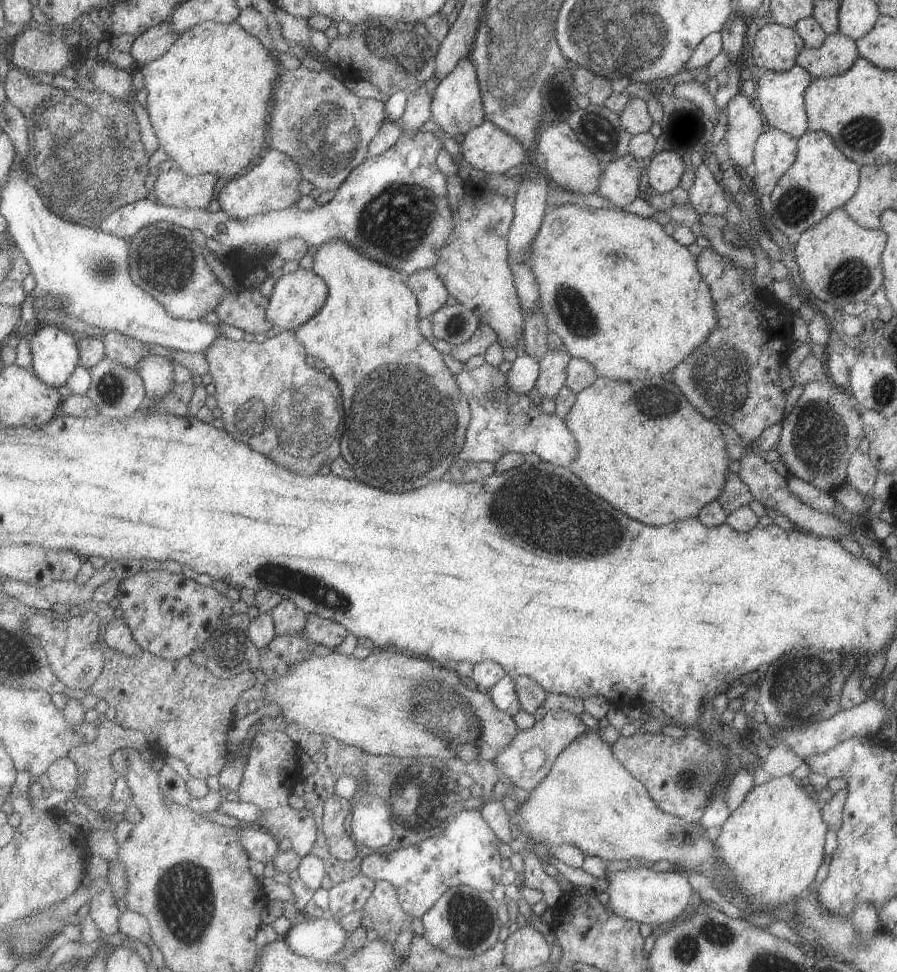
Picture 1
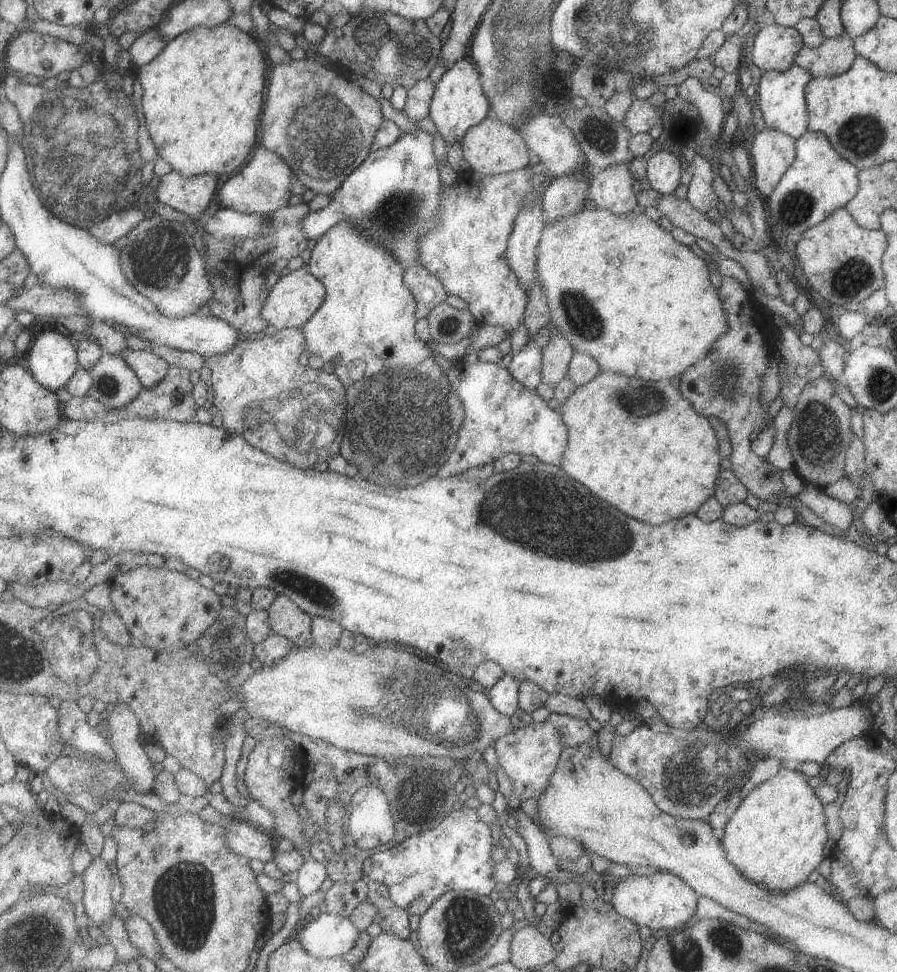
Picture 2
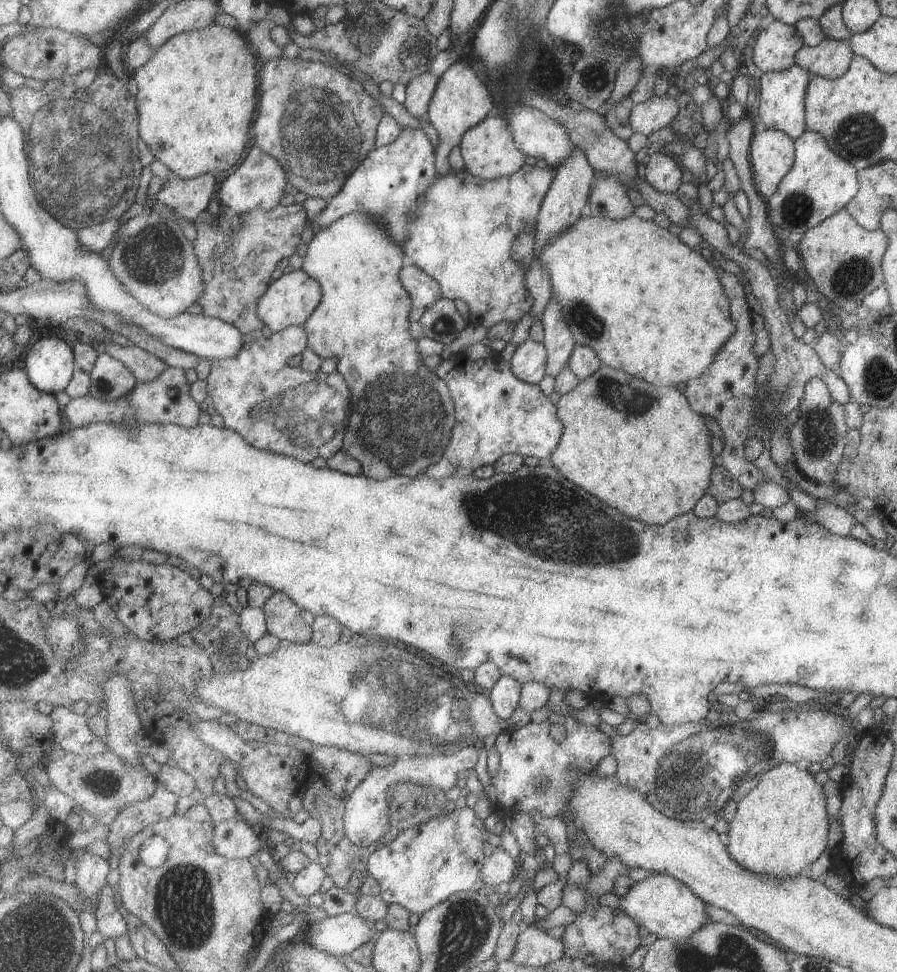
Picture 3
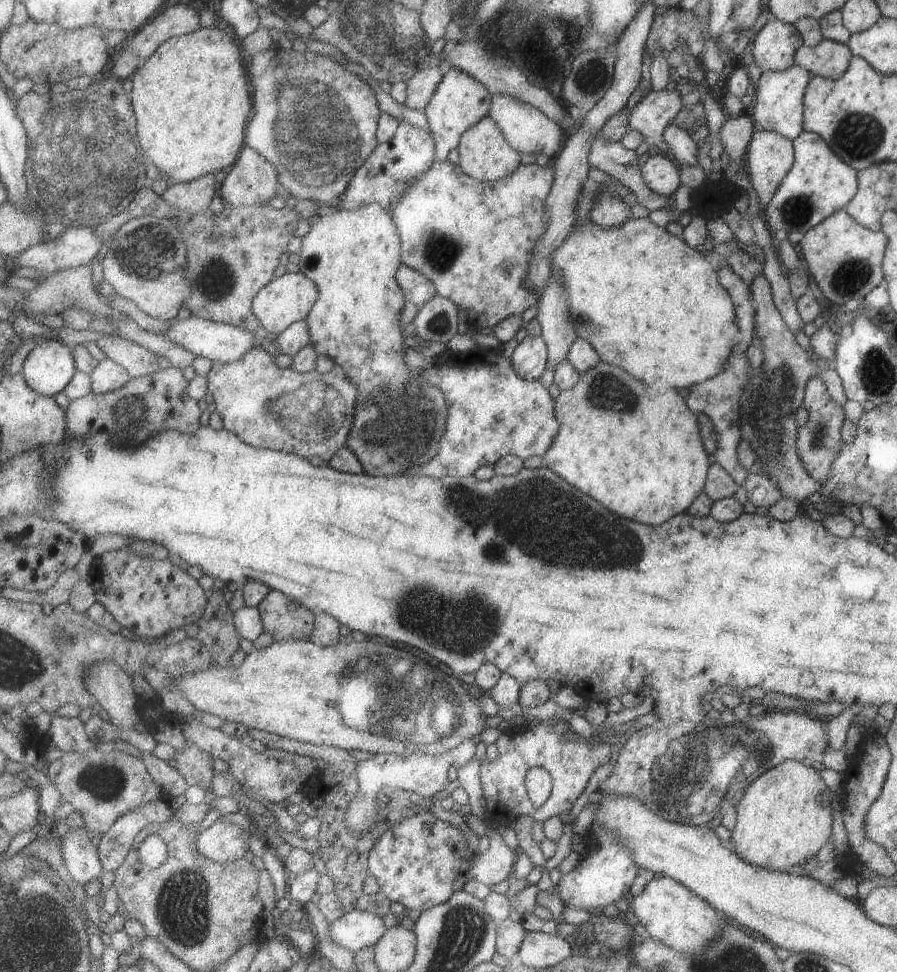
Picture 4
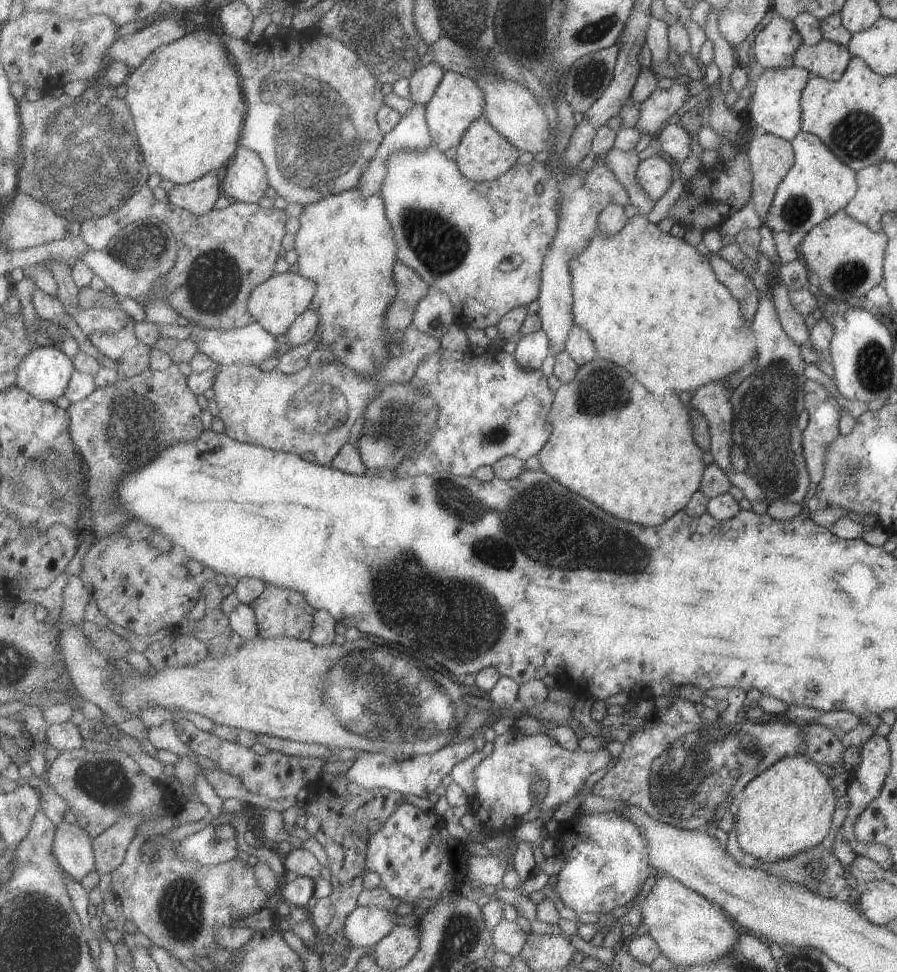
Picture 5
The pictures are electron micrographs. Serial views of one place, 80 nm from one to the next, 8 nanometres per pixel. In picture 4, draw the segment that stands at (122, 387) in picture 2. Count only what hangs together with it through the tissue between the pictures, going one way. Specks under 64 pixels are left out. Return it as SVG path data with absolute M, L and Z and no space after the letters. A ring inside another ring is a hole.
M110 356L100 361L99 366L91 374L93 392L100 394L110 393L128 384L132 376L121 363L114 361Z

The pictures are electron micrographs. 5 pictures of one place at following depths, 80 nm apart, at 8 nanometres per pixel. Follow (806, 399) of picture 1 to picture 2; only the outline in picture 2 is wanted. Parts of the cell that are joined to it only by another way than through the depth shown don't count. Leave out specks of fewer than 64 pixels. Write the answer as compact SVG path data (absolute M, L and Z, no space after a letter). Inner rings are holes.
M825 377L805 384L793 408L794 421L787 432L794 473L804 483L824 488L844 477L844 456L854 434L849 428L850 409L839 400Z

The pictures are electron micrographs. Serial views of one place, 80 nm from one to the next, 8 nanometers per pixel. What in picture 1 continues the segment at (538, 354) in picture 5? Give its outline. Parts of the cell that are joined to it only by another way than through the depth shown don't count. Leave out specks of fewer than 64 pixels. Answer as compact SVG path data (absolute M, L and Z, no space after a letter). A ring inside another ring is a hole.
M529 354L517 356L506 373L505 386L517 394L528 394L537 380L539 362Z

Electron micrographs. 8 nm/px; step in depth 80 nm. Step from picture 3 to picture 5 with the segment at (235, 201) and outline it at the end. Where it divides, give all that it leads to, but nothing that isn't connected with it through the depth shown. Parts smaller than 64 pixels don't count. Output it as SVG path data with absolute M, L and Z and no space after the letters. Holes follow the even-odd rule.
M241 145L227 168L223 194L232 202L257 203L269 190L268 168L261 155Z

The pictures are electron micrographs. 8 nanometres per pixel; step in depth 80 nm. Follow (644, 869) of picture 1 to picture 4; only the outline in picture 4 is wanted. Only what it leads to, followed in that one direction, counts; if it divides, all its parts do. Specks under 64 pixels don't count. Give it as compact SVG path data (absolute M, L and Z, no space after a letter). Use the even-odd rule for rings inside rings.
M654 875L639 894L628 898L628 903L628 910L633 912L652 939L680 953L697 954L722 931L717 912L708 902L665 875Z

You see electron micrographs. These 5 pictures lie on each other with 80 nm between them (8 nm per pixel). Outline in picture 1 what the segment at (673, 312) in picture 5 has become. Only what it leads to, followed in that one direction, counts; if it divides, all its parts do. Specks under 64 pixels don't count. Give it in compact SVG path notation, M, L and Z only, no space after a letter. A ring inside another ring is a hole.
M563 204L561 206L547 206L543 222L531 242L529 254L527 254L527 266L531 268L535 282L537 282L538 294L540 295L540 308L545 316L545 323L548 332L553 332L565 345L565 349L572 358L587 360L595 370L596 377L604 377L610 380L625 380L630 378L651 378L651 376L661 376L665 372L671 372L671 368L693 350L693 346L701 346L705 338L717 330L717 318L715 318L715 308L710 296L709 288L701 278L697 270L697 258L691 255L685 246L676 242L671 236L667 236L660 226L652 218L639 218L635 214L623 212L613 208L596 209L590 207L578 207L573 204Z

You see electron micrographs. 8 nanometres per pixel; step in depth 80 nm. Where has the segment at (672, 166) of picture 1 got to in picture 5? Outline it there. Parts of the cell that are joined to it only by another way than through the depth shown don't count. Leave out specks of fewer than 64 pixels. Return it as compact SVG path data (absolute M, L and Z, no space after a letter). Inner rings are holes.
M651 155L638 162L636 181L650 200L656 201L669 188L671 175L670 164L658 155Z

